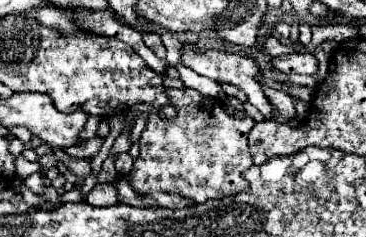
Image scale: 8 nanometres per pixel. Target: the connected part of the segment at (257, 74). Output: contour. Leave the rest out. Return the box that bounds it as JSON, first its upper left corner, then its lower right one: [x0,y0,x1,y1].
[181,47,273,119]

